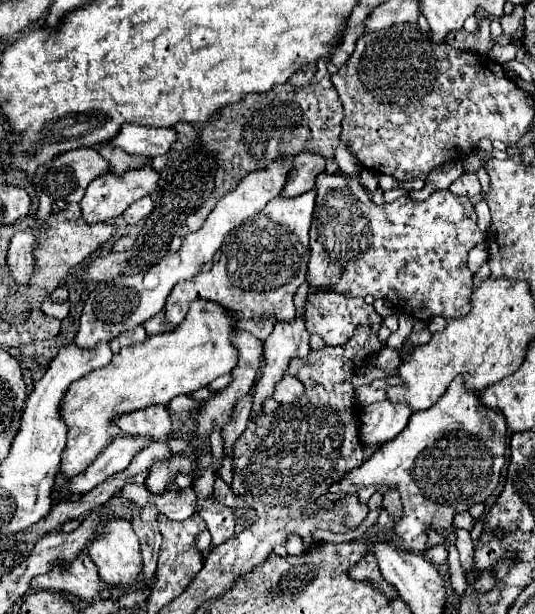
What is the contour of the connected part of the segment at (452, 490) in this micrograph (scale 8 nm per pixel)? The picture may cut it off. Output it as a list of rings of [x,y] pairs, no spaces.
[[[452,381],[446,393],[430,409],[412,413],[406,429],[394,441],[388,441],[388,445],[382,445],[380,449],[376,449],[368,461],[348,471],[324,495],[320,495],[310,505],[306,505],[302,509],[302,517],[312,517],[318,511],[330,511],[334,509],[336,501],[342,501],[368,485],[396,489],[404,505],[404,519],[396,523],[396,533],[402,539],[402,547],[406,551],[426,553],[430,529],[442,535],[446,539],[446,545],[456,543],[456,525],[452,523],[454,515],[458,511],[470,509],[476,503],[486,503],[500,483],[504,465],[506,465],[506,421],[504,417],[500,417],[500,413],[492,409],[484,409],[484,405],[480,405],[478,395],[468,393],[462,381]]]

